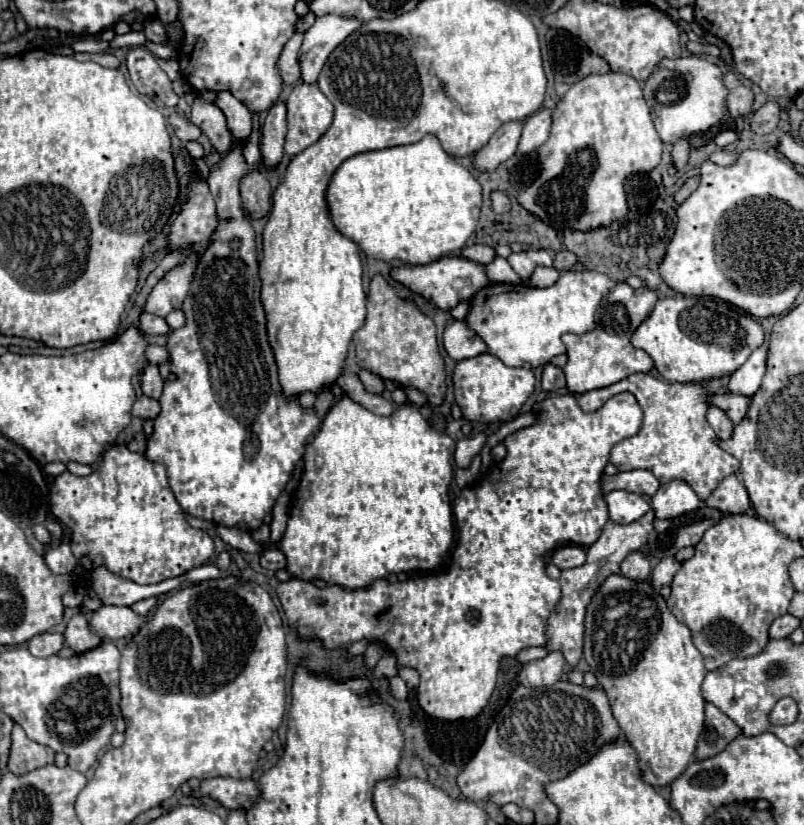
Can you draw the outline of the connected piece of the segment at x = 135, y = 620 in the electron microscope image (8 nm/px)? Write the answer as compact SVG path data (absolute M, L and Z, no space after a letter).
M104 605L92 615L90 629L100 637L120 639L120 637L136 635L144 623L146 623L146 617L134 613L130 607Z

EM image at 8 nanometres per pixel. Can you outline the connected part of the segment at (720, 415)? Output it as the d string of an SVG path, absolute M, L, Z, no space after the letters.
M710 407L710 411L708 411L708 421L710 421L712 429L716 431L716 435L718 435L722 441L726 441L726 439L732 437L732 433L734 433L734 423L726 417L724 411L720 411L718 407Z

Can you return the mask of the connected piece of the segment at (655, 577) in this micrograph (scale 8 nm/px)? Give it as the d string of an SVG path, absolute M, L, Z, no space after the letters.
M664 557L652 571L652 585L656 589L660 589L662 585L670 585L672 583L672 577L676 575L676 571L680 569L682 565L676 561L676 557Z

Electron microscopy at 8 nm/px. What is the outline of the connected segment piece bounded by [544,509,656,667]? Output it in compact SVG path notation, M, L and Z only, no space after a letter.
M650 509L642 519L630 523L630 525L620 525L614 521L608 521L602 529L602 537L588 547L586 555L586 565L578 567L578 569L566 569L560 575L560 587L562 587L562 597L560 603L554 609L554 615L550 613L548 623L546 623L546 651L560 651L566 659L566 663L570 667L576 667L580 657L582 657L582 645L584 645L584 611L586 605L590 603L590 597L594 595L594 589L598 589L598 585L610 575L610 573L618 573L620 571L620 563L624 561L624 557L636 549L640 549L642 545L646 545L650 533L654 531L654 511Z

